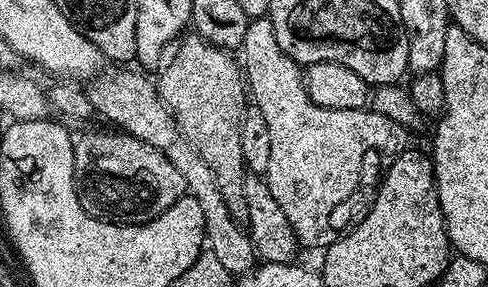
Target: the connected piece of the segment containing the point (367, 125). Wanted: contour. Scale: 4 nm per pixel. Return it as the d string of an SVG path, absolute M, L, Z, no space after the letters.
M269 18L250 20L240 51L241 54L250 55L246 63L244 59L244 79L248 84L248 95L256 110L264 113L264 121L268 121L268 133L272 137L272 157L268 160L268 169L264 176L272 189L272 197L276 197L280 209L284 209L284 217L288 217L288 225L292 225L303 248L325 249L336 238L336 230L330 224L330 218L333 217L334 210L357 189L358 182L362 179L362 162L365 161L366 154L369 151L379 151L387 157L401 155L407 146L408 132L406 128L396 125L396 121L369 109L324 109L316 105L302 86L303 68L292 57L285 55L280 45L276 45Z

